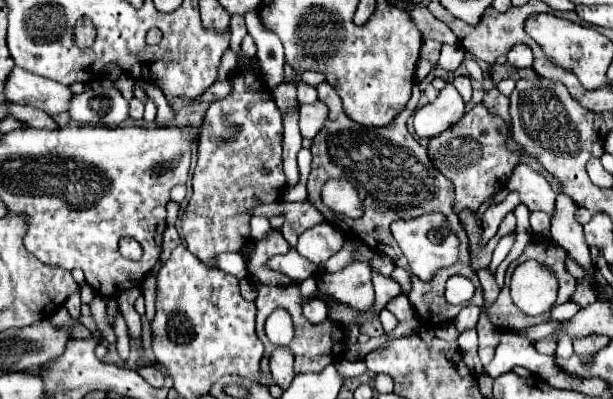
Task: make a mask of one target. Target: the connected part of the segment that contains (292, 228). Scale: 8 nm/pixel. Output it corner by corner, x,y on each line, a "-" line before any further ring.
307,199
305,201
297,201
297,203
271,203
271,205
261,205
253,211
255,215
265,215
265,217
273,217
273,215
281,215
285,217
281,233
287,233
287,243
295,249
297,239
303,231
319,225
319,223
327,223
327,219
317,211
315,205
311,205

